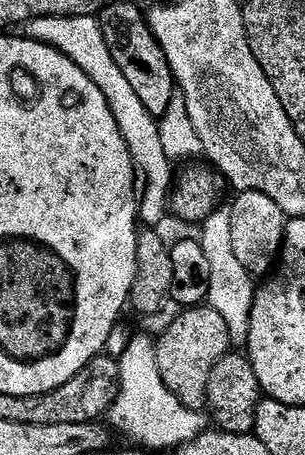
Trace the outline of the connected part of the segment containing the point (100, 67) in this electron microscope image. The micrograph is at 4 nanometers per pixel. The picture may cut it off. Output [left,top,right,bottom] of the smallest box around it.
[27,17,175,228]

